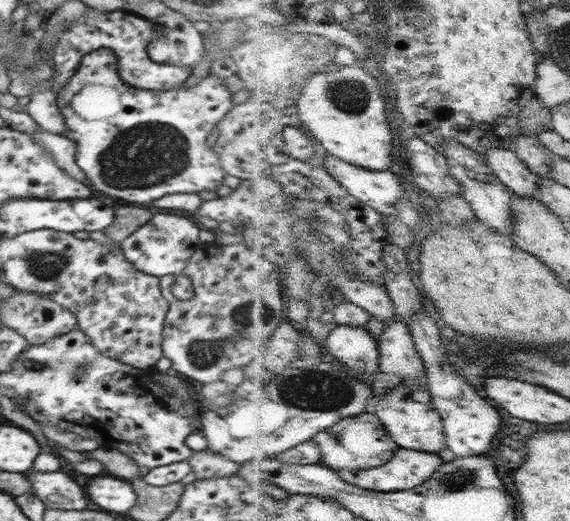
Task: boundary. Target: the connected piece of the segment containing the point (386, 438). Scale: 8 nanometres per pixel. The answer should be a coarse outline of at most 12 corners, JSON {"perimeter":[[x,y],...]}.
{"perimeter":[[377,413],[315,438],[331,468],[391,463],[401,445]]}

